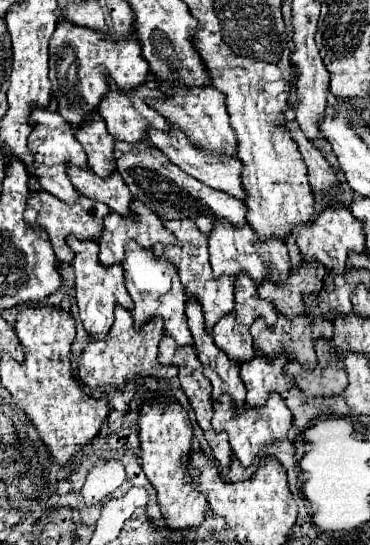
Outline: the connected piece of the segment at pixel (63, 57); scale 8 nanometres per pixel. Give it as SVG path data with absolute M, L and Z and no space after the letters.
M60 17L56 31L50 39L50 81L52 95L58 101L58 113L72 125L72 129L84 123L84 117L98 109L98 103L108 91L108 83L104 71L112 75L116 85L122 91L134 89L148 79L150 65L142 57L142 45L132 31L130 37L122 37L122 41L106 39L102 33L86 27L78 27L66 17Z

